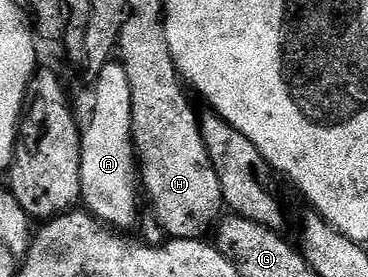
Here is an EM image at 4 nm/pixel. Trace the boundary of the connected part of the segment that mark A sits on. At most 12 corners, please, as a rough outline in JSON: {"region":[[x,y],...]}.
{"region":[[107,64],[81,133],[81,201],[127,231],[139,213],[129,75]]}

